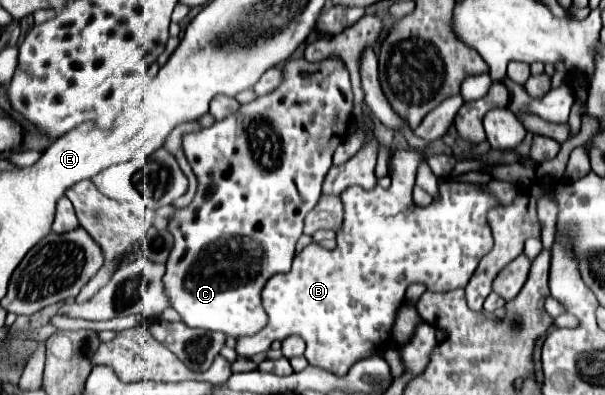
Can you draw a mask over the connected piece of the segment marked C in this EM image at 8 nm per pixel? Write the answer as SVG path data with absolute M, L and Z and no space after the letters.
M329 57L319 63L309 63L305 59L289 59L281 67L281 73L283 73L283 81L275 91L271 91L263 97L257 97L253 103L241 105L241 109L237 113L225 117L219 123L213 123L209 129L203 129L199 135L183 137L183 149L189 159L189 165L193 167L193 173L199 179L199 187L197 187L197 193L195 193L195 199L191 201L191 205L177 209L177 213L169 219L169 233L175 237L175 245L167 259L167 273L163 277L163 285L165 285L165 297L169 297L169 307L175 309L181 315L183 323L189 327L221 331L231 337L253 335L265 327L267 315L261 307L259 293L271 275L287 273L291 269L291 261L295 257L295 243L303 233L305 215L315 207L315 203L321 195L321 185L323 185L325 173L331 167L333 151L345 141L345 137L349 133L349 121L353 119L353 91L351 91L349 71L341 59Z

